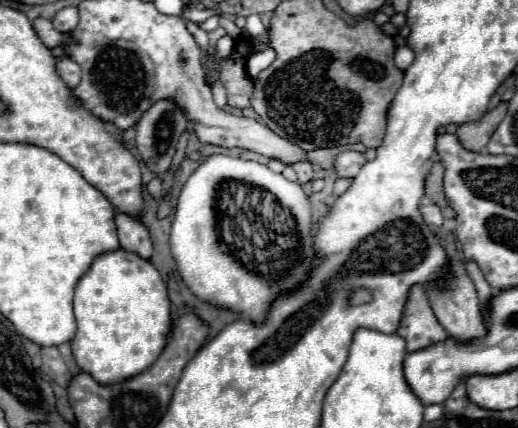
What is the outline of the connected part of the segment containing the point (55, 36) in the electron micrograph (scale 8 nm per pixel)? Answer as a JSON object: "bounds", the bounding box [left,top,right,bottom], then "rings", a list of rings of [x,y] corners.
{"bounds":[33,18,69,48],"rings":[[[37,18],[37,20],[33,22],[33,28],[35,28],[35,32],[37,32],[39,40],[41,40],[47,48],[61,46],[63,42],[67,42],[67,40],[69,40],[69,38],[61,36],[61,34],[53,28],[53,24],[51,24],[49,20],[45,20],[45,18]]]}

